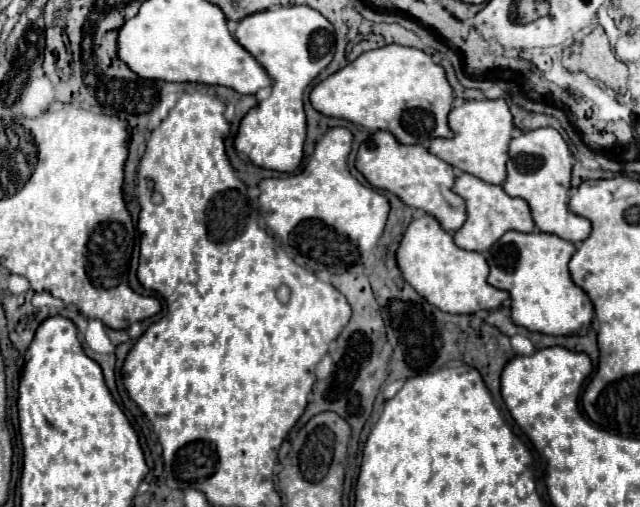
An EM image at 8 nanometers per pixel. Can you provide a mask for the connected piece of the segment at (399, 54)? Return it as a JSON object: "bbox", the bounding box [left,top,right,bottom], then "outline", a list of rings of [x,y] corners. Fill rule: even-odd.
{"bbox":[310,44,454,146],"outline":[[[388,44],[388,46],[360,54],[354,62],[340,68],[332,76],[328,76],[324,82],[316,84],[310,92],[310,102],[314,110],[318,110],[324,116],[344,118],[348,122],[354,122],[370,130],[386,130],[394,134],[400,144],[420,144],[420,146],[428,146],[432,138],[452,136],[446,122],[446,116],[452,110],[452,100],[454,100],[454,92],[446,80],[444,68],[436,64],[430,58],[430,54],[418,48],[408,48],[400,44]]]}

